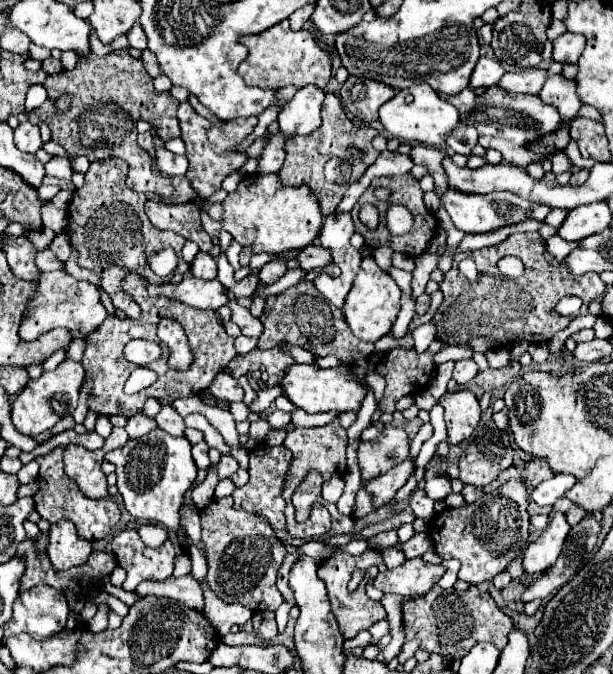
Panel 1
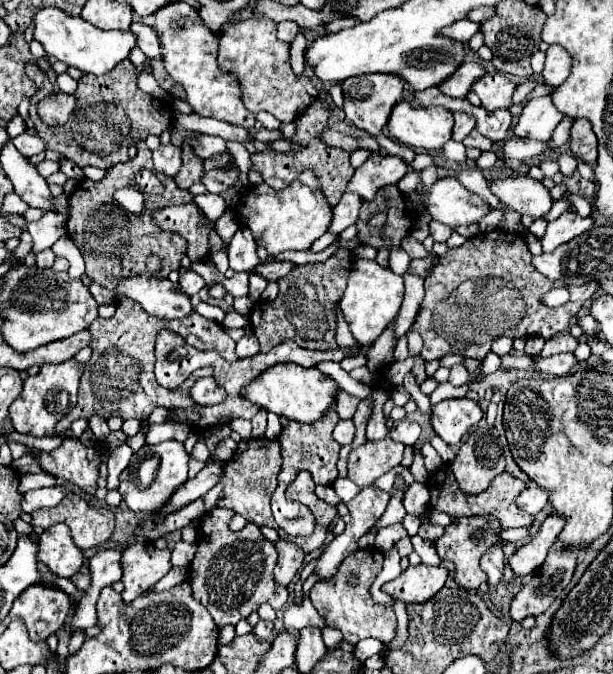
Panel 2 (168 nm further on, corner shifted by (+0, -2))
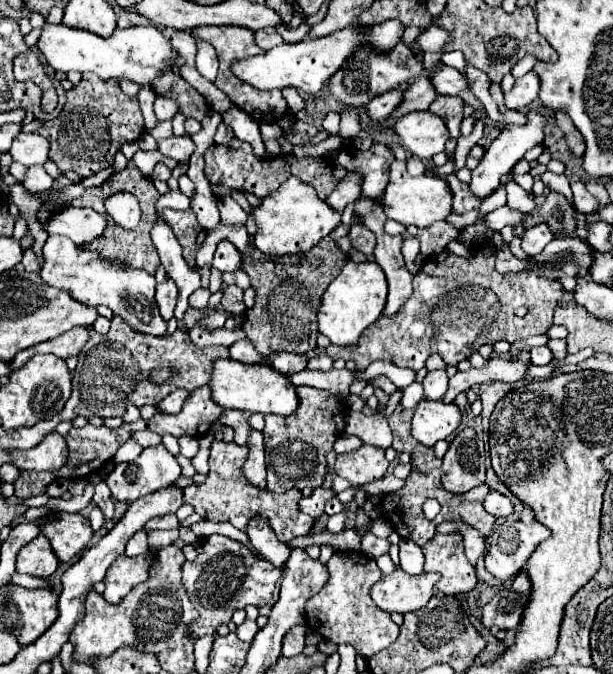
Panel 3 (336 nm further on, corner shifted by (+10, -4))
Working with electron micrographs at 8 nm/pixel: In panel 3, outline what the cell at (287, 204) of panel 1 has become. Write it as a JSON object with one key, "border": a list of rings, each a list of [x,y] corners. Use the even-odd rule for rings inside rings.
{"border":[[[289,177],[275,193],[263,197],[257,207],[251,207],[251,217],[257,223],[253,243],[259,251],[267,255],[309,251],[341,223],[341,215],[333,211],[325,201],[321,201],[315,189],[299,177]]]}

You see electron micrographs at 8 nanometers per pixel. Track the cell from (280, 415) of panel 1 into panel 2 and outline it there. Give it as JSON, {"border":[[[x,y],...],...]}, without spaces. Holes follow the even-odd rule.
{"border":[[[259,409],[257,415],[251,419],[251,425],[253,425],[251,437],[263,437],[265,435],[265,427],[267,427],[267,411]]]}

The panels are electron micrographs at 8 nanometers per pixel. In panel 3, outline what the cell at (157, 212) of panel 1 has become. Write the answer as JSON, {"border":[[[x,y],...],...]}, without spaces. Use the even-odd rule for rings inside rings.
{"border":[[[163,209],[165,223],[173,229],[175,237],[179,239],[183,247],[183,257],[187,263],[195,261],[197,249],[201,247],[201,241],[205,233],[201,233],[201,227],[197,223],[197,217],[193,211],[175,211],[175,209]]]}

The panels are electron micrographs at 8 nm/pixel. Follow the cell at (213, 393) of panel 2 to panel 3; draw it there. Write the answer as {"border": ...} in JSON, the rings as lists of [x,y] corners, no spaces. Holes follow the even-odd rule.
{"border":[[[175,389],[173,393],[169,393],[157,407],[163,411],[163,413],[179,413],[183,409],[183,403],[185,403],[185,397],[189,393],[185,393],[185,389]]]}

